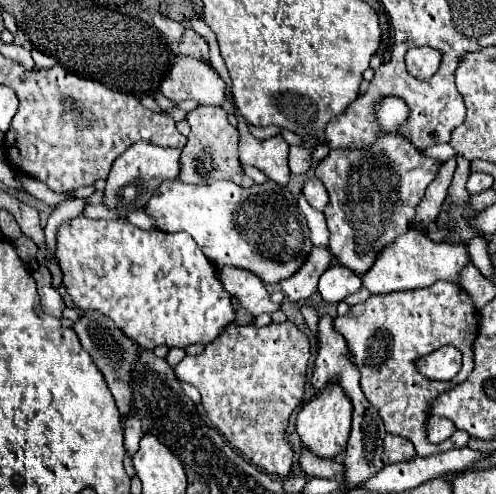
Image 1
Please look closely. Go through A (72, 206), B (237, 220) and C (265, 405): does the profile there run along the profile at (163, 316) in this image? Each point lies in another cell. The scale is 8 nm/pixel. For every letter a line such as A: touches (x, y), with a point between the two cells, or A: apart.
A: touches (58, 227)
B: touches (193, 239)
C: touches (220, 334)

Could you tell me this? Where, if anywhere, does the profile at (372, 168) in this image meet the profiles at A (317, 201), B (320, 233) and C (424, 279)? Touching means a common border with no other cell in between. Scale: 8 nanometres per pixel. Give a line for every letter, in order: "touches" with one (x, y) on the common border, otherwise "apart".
A: touches (325, 189)
B: touches (327, 228)
C: touches (382, 251)

